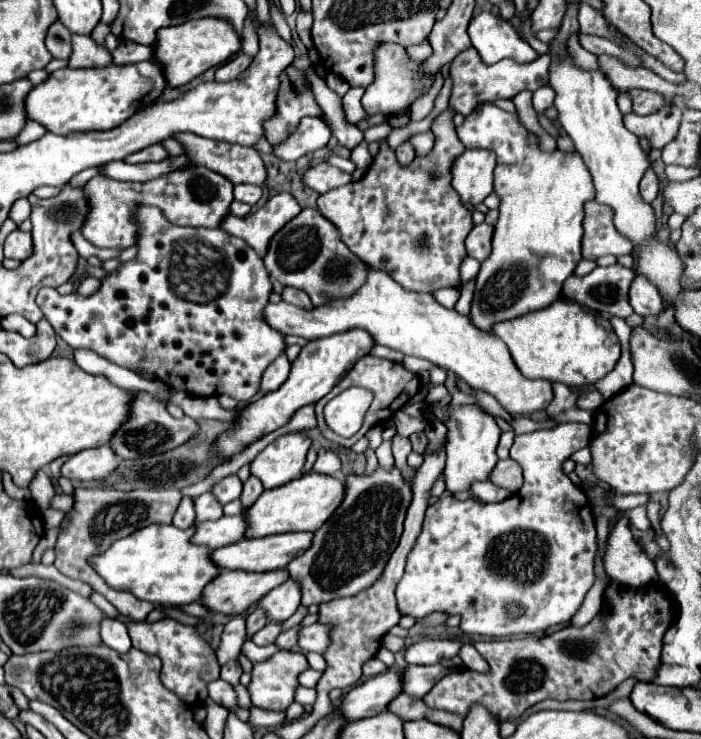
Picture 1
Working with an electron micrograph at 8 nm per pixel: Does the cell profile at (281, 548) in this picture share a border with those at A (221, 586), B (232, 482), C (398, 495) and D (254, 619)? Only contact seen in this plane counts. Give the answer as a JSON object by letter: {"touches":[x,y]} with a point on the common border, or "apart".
{"A":{"touches":[254,571]},"B":"apart","C":{"touches":[303,551]},"D":"apart"}

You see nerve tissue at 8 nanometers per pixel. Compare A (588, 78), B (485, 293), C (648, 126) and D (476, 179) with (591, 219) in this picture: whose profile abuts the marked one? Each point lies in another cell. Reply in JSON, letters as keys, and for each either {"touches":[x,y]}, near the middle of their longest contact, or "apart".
{"A":{"touches":[613,222]},"B":{"touches":[583,228]},"C":"apart","D":"apart"}

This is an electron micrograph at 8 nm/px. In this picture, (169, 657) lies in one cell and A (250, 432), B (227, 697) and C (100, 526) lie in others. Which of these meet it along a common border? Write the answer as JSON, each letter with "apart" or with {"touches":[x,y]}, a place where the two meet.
{"A":"apart","B":{"touches":[207,685]},"C":{"touches":[130,618]}}

